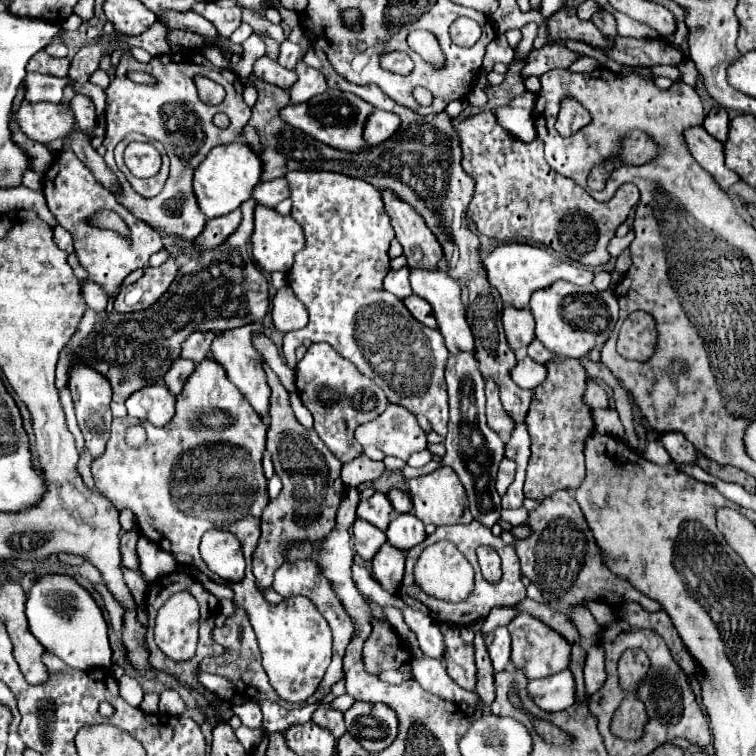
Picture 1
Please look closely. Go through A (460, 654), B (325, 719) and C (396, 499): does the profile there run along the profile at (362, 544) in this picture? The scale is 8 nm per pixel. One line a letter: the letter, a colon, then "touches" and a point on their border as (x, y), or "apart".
A: apart
B: apart
C: apart

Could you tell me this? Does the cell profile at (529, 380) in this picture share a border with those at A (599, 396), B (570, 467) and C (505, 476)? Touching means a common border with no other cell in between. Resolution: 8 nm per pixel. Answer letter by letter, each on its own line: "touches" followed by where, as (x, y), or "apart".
A: apart
B: touches (544, 378)
C: apart

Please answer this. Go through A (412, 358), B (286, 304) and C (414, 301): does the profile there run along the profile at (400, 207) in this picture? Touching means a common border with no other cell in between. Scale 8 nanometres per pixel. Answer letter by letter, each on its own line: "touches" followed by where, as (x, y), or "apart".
A: touches (387, 214)
B: apart
C: apart

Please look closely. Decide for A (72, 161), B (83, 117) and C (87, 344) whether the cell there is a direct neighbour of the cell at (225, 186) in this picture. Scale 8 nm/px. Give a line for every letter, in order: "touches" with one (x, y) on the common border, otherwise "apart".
A: apart
B: apart
C: touches (245, 201)

